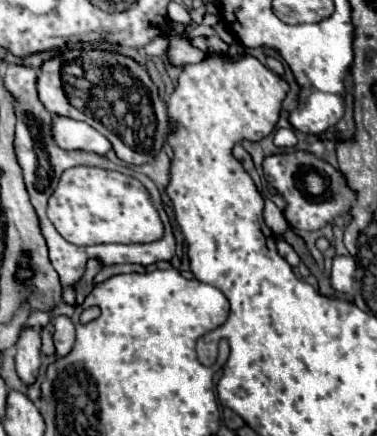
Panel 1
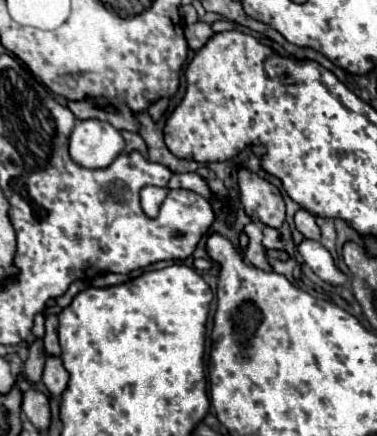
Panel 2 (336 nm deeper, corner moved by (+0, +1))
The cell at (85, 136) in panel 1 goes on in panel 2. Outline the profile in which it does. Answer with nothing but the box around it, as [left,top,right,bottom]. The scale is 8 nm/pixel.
[69,120,125,168]

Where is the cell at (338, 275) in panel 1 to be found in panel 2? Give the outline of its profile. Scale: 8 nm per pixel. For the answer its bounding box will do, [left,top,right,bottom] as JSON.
[297,238,349,284]

